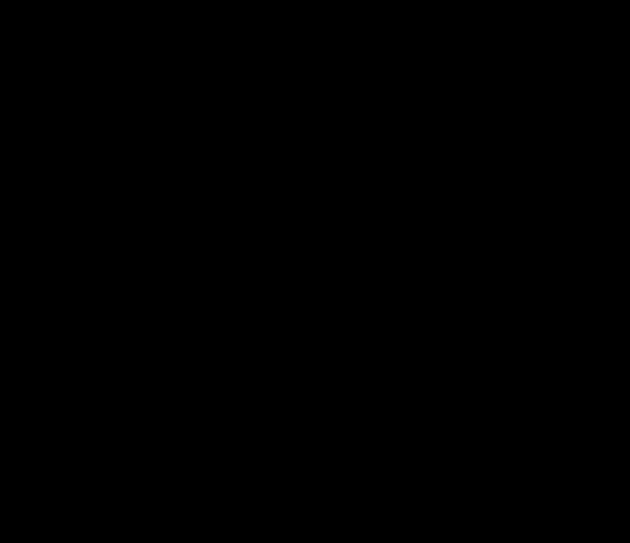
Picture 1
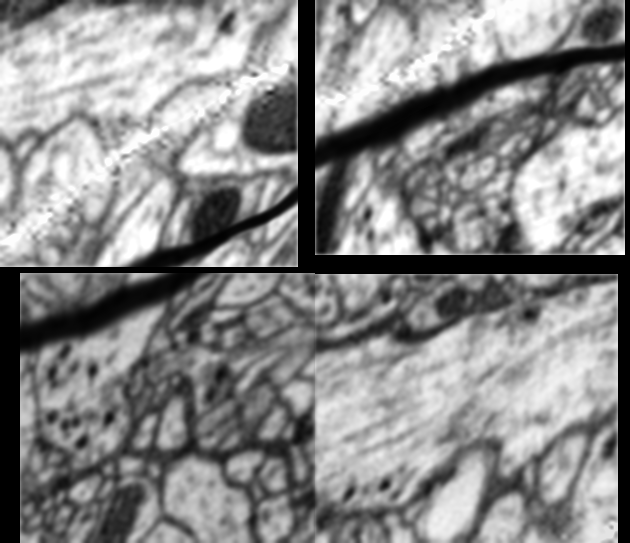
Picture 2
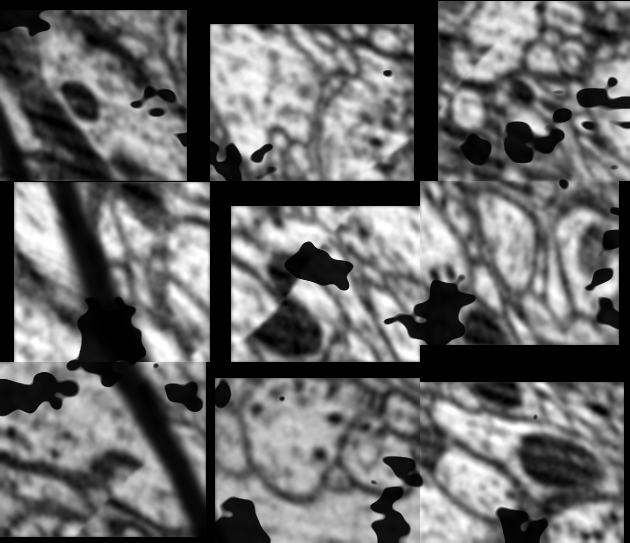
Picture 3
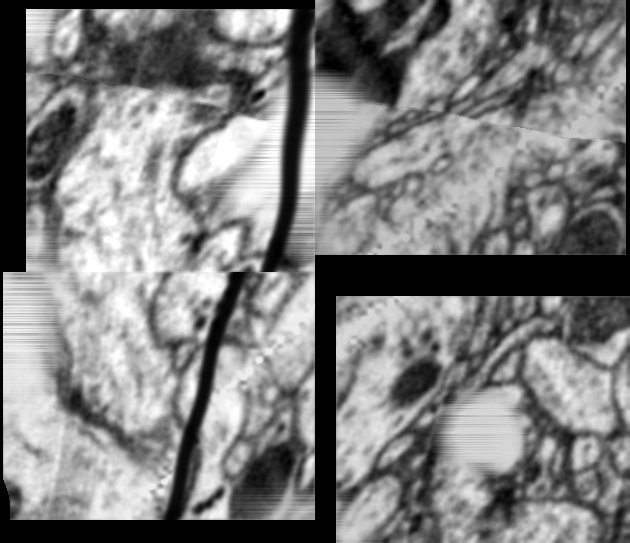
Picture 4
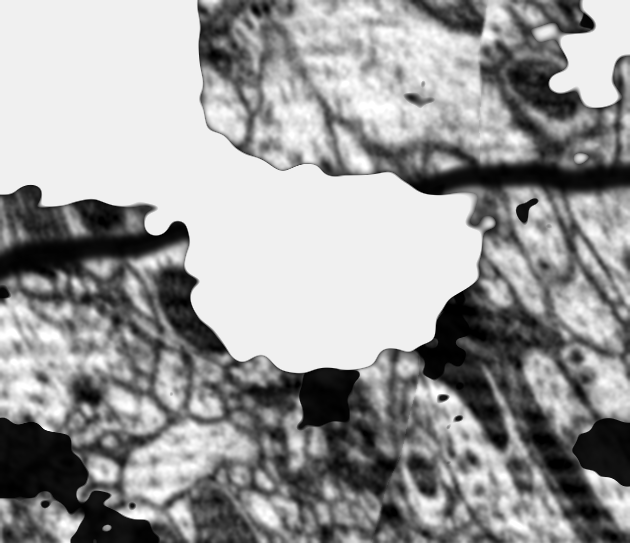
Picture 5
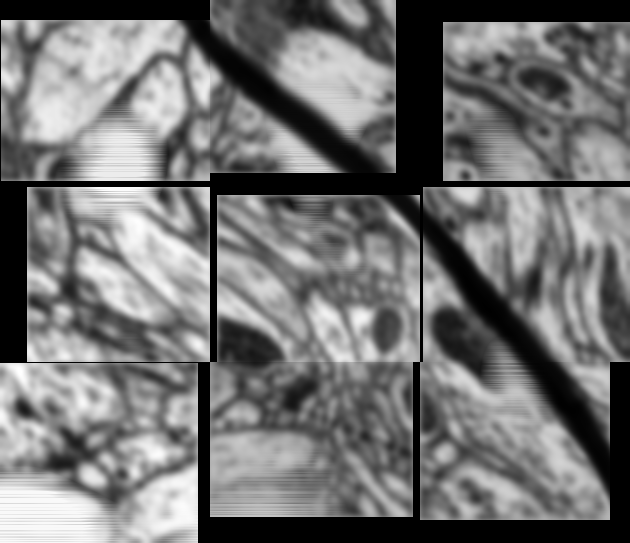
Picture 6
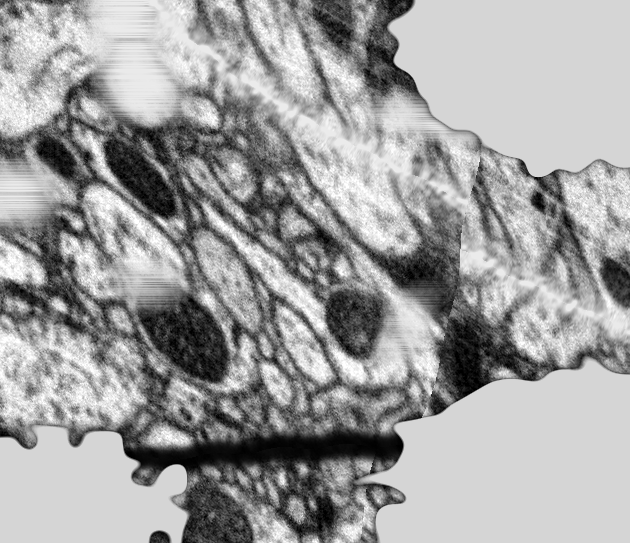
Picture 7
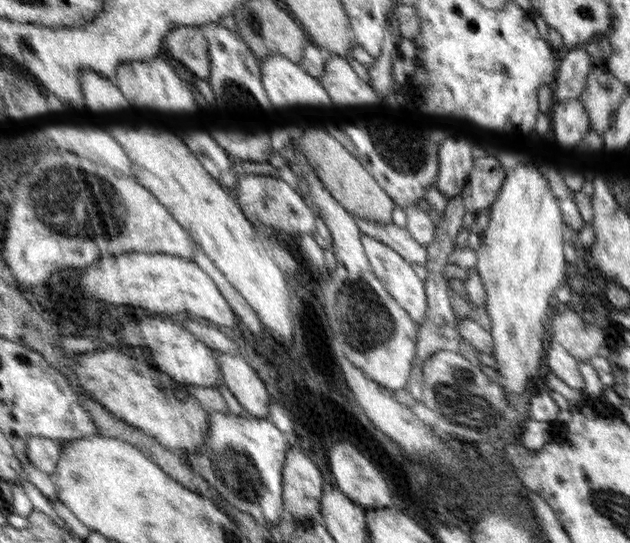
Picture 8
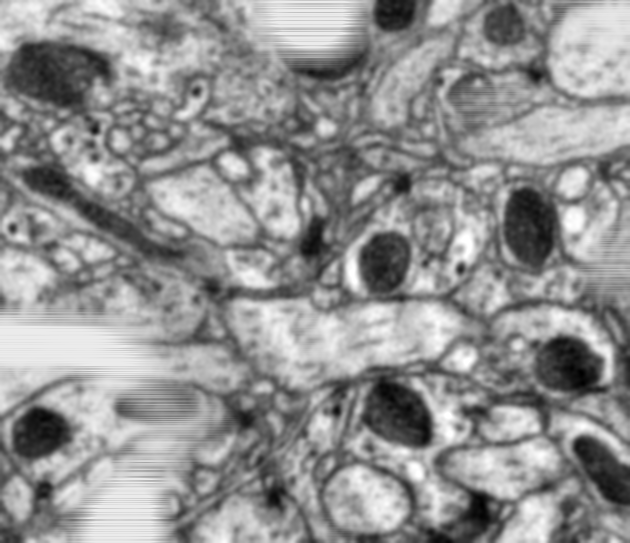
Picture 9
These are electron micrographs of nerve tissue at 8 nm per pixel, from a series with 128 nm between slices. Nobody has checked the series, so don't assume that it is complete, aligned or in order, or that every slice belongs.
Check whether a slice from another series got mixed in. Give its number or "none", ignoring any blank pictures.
9

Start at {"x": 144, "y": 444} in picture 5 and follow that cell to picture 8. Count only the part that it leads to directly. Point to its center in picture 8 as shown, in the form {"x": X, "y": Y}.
{"x": 522, "y": 253}

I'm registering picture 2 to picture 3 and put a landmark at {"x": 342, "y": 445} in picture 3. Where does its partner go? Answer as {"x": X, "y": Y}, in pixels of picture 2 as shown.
{"x": 35, "y": 175}

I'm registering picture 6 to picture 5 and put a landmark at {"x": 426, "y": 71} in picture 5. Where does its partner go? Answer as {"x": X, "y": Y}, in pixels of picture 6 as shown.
{"x": 363, "y": 96}

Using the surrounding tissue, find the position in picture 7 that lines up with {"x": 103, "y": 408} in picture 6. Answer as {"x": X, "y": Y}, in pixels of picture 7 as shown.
{"x": 112, "y": 403}

